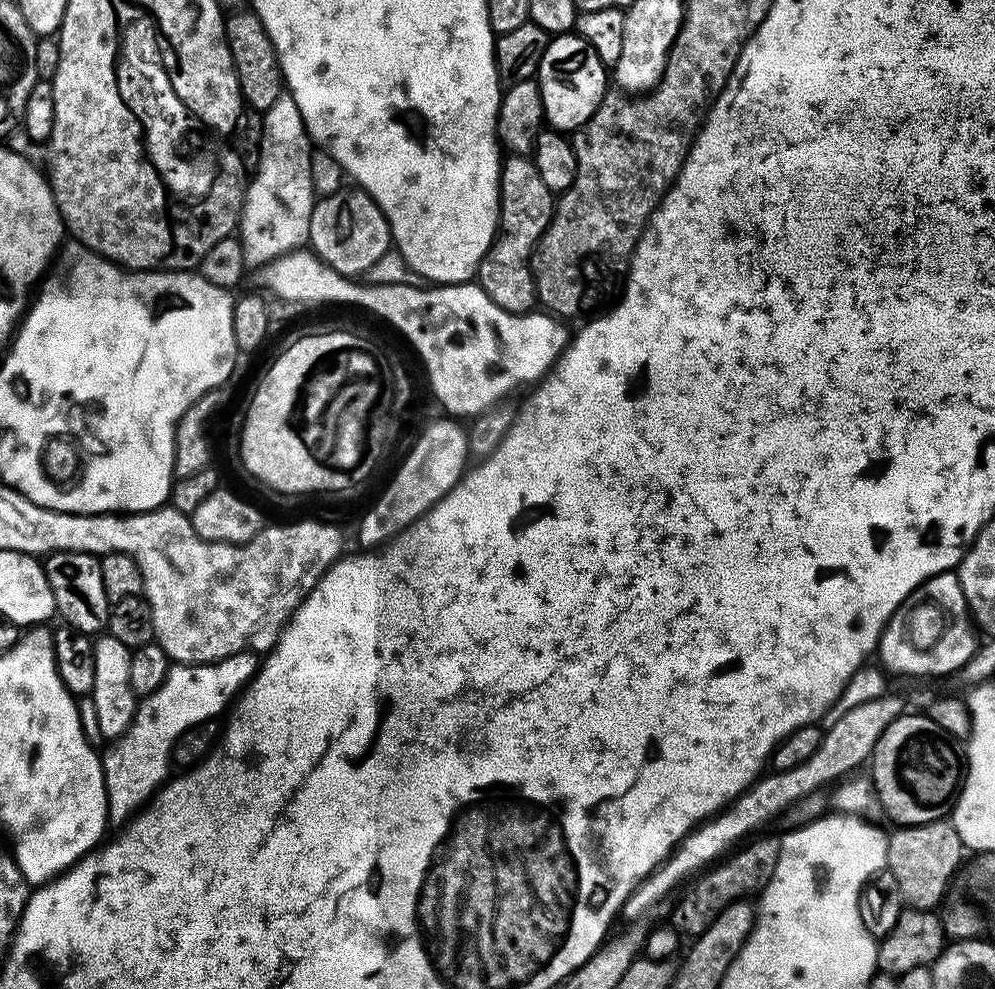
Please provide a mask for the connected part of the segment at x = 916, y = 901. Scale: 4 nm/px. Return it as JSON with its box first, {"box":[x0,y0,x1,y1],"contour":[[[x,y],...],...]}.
{"box":[887,826,961,910],"contour":[[[904,826],[896,830],[893,836],[887,837],[887,871],[892,872],[905,905],[932,910],[937,907],[935,904],[943,898],[952,871],[960,864],[961,849],[959,847],[956,847],[957,849],[928,848],[928,836],[924,832],[927,831],[920,826]]]}

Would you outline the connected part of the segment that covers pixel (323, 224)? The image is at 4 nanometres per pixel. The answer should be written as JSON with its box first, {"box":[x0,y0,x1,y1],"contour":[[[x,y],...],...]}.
{"box":[307,186,393,278],"contour":[[[345,186],[339,192],[317,199],[313,203],[307,243],[311,251],[315,252],[324,263],[329,264],[335,272],[340,272],[349,278],[356,278],[364,273],[366,266],[374,266],[374,262],[378,262],[382,254],[389,252],[393,247],[393,242],[388,220],[382,214],[380,207],[367,192],[351,187]]]}

